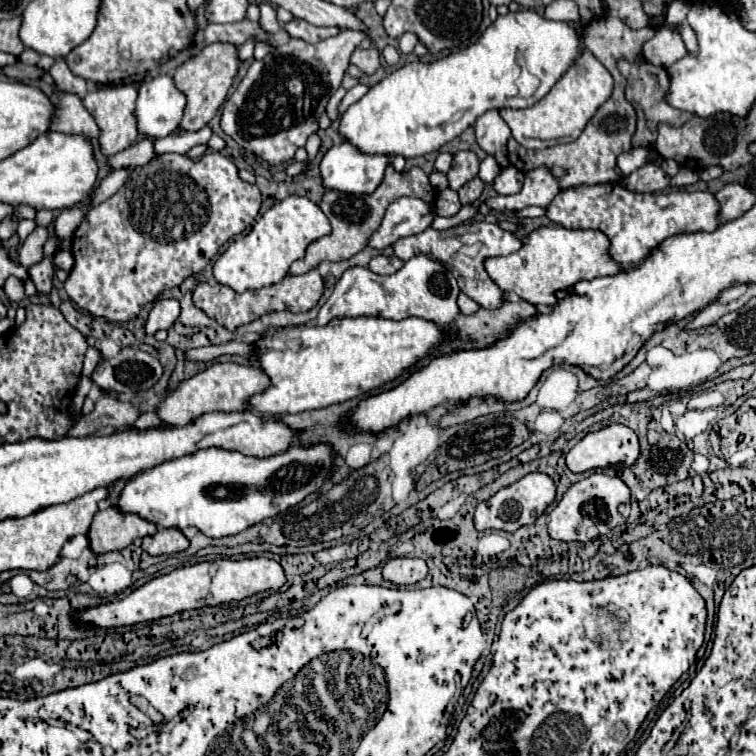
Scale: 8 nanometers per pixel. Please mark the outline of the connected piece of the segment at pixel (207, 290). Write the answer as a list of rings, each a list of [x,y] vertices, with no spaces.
[[[310,270],[302,276],[292,276],[288,274],[282,282],[278,284],[272,284],[272,286],[266,286],[266,288],[260,288],[260,290],[246,290],[242,294],[234,292],[232,288],[224,286],[224,284],[210,284],[210,282],[204,282],[204,284],[198,284],[194,288],[194,306],[200,308],[206,316],[214,318],[220,326],[224,326],[226,330],[234,330],[238,326],[244,326],[244,324],[250,324],[254,322],[256,318],[264,316],[264,314],[270,314],[270,312],[276,312],[276,310],[290,310],[290,312],[308,312],[310,308],[314,308],[322,296],[322,290],[324,290],[324,282],[322,282],[322,276],[318,274],[318,270]]]

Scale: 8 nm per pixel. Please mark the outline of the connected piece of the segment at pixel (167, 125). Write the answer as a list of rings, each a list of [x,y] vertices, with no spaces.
[[[162,74],[144,80],[136,98],[136,128],[146,138],[164,138],[176,130],[184,110],[184,94],[176,90],[170,76]]]

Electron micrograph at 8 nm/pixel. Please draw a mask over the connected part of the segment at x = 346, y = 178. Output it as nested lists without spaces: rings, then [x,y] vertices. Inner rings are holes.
[[[348,142],[332,146],[322,162],[320,176],[326,190],[350,192],[350,194],[370,194],[382,182],[388,156],[360,154]]]

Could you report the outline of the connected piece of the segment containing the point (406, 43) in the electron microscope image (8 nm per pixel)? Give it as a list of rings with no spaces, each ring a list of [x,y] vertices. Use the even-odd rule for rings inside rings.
[[[406,32],[402,38],[400,38],[400,42],[398,42],[398,48],[400,48],[400,52],[402,54],[412,54],[412,50],[414,50],[414,46],[418,44],[418,38],[416,38],[416,34],[412,34],[412,32]]]

